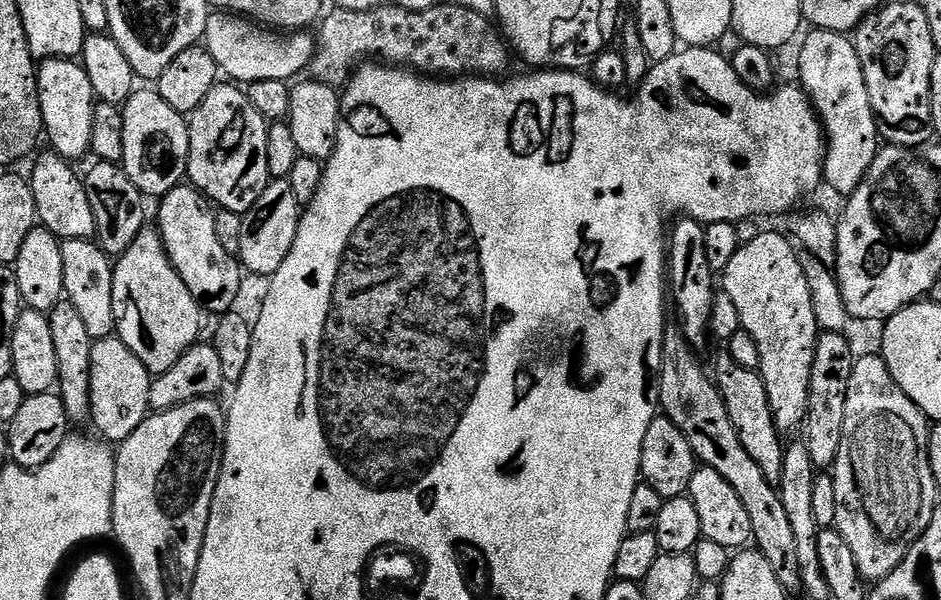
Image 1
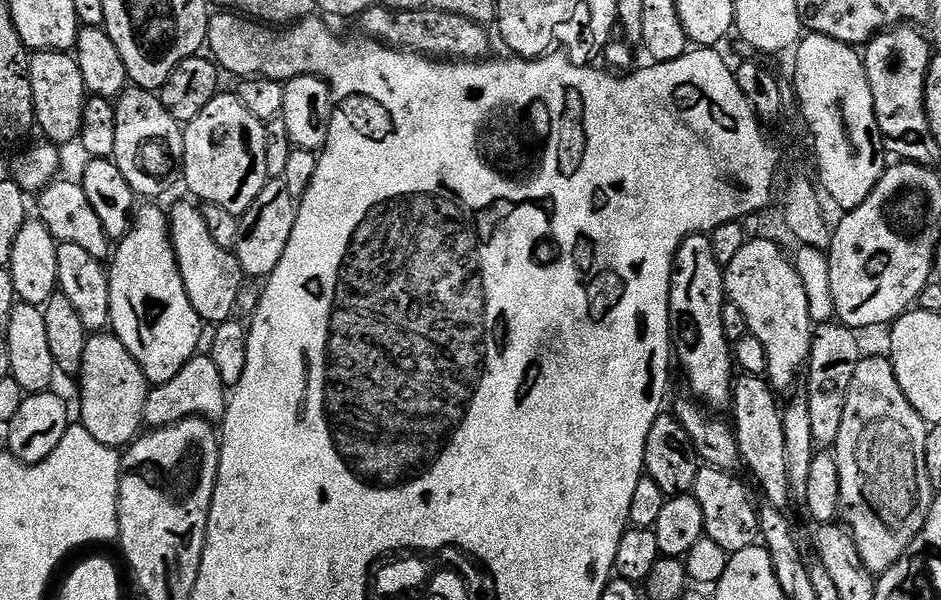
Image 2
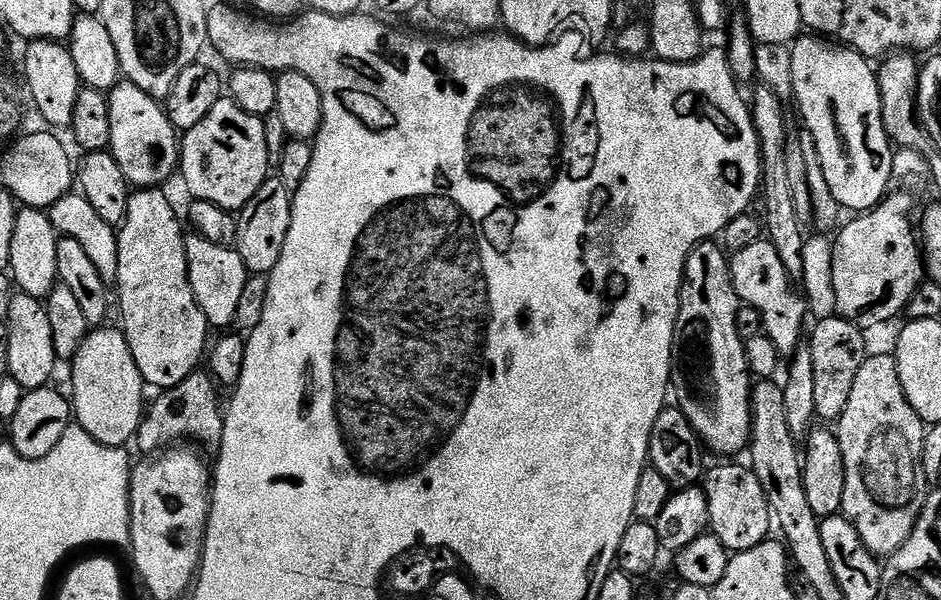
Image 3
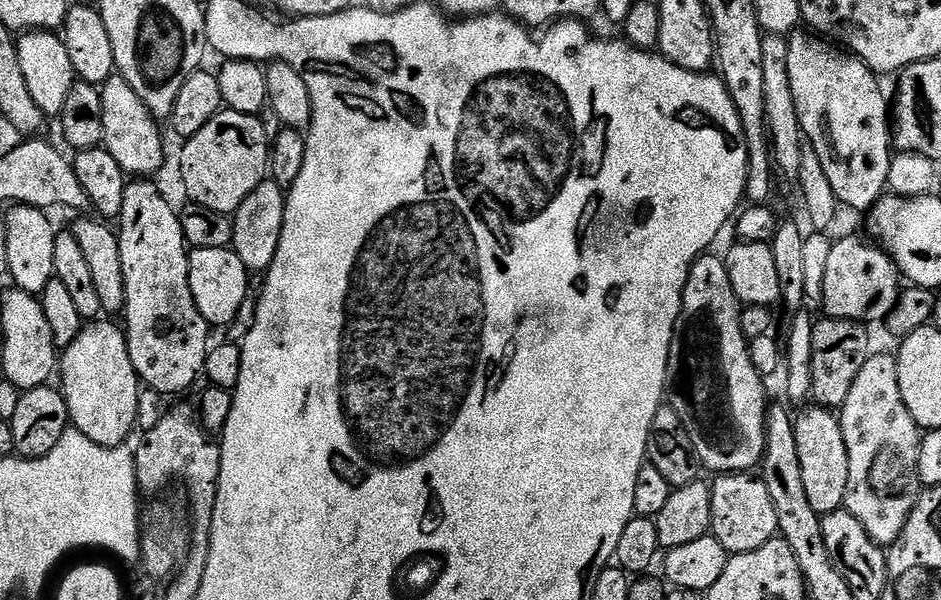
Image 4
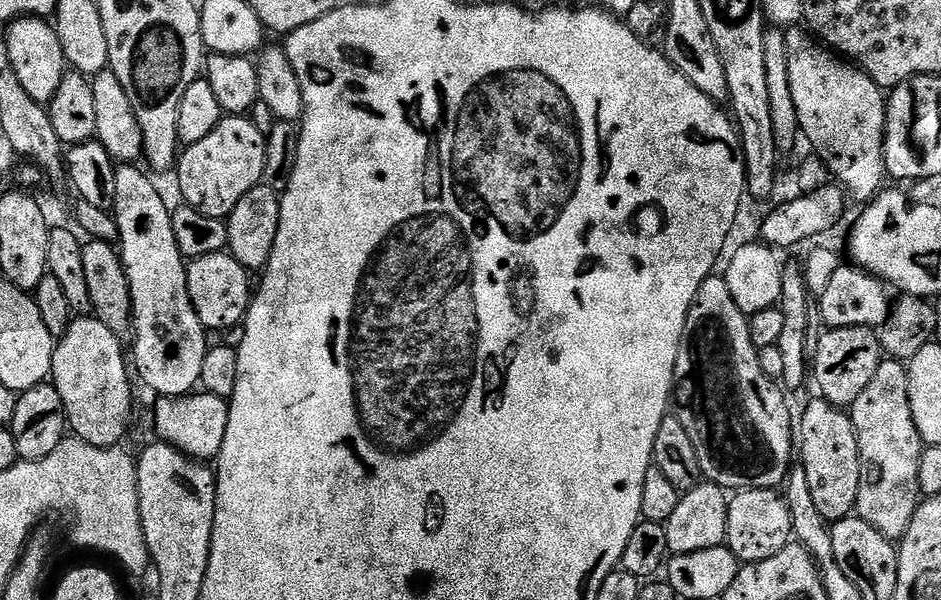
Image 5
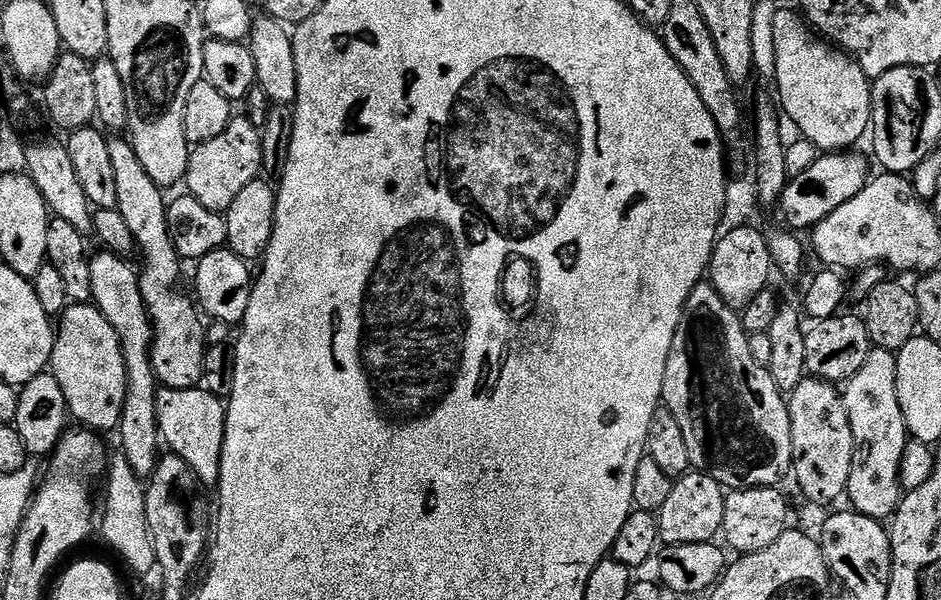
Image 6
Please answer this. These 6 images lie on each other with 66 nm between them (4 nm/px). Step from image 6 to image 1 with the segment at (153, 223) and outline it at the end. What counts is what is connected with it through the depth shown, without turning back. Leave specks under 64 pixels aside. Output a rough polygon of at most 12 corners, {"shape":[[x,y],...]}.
{"shape":[[159,231],[112,273],[115,335],[149,372],[201,339]]}

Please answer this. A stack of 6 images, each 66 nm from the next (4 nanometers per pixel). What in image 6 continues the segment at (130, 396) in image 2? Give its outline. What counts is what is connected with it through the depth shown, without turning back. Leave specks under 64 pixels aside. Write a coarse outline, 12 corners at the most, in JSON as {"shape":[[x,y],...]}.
{"shape":[[89,302],[59,317],[50,371],[77,425],[119,429],[126,366]]}

